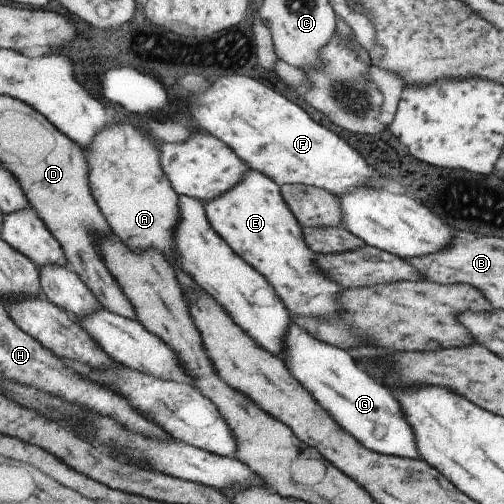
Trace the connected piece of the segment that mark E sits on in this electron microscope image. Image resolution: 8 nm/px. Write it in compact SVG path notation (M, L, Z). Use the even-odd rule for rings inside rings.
M250 168L235 188L206 202L205 212L213 228L228 241L229 246L269 279L283 304L289 304L287 310L291 316L327 316L339 310L337 294L348 288L335 284L315 266L317 253L305 244L304 228L275 180Z

